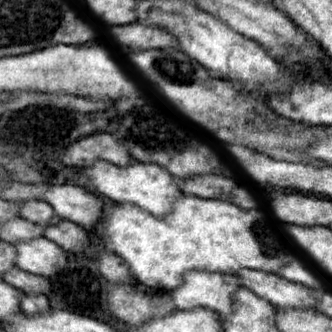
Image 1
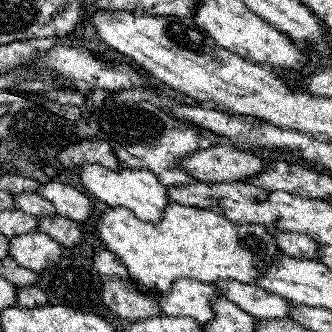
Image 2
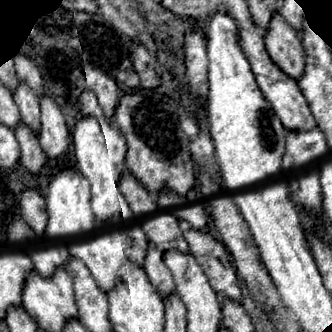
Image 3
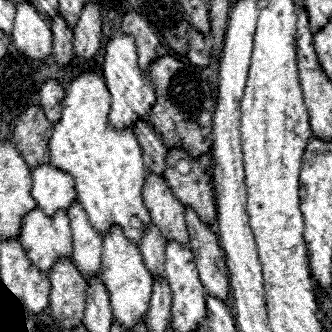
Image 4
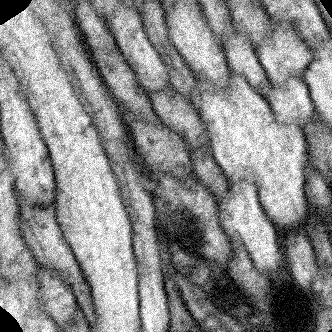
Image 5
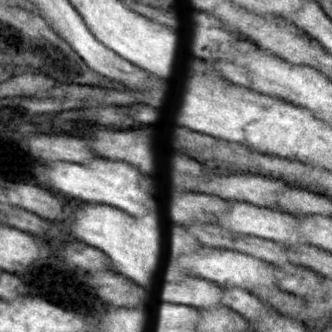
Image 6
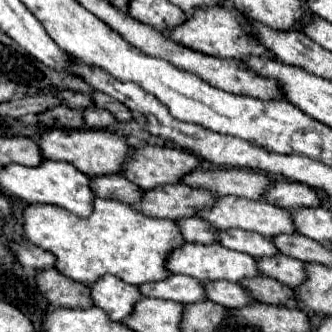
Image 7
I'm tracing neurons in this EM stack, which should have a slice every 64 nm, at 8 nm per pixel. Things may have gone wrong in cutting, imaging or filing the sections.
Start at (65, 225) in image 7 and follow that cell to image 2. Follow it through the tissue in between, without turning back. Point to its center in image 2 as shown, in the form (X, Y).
(204, 245)

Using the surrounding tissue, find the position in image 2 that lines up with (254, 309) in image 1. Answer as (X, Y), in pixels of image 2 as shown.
(243, 323)

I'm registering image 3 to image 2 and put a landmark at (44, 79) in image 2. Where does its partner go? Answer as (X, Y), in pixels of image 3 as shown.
(138, 41)

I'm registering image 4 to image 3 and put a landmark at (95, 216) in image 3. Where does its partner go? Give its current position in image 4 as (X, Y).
(110, 132)

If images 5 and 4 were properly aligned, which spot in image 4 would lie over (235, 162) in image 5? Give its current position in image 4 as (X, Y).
(122, 138)

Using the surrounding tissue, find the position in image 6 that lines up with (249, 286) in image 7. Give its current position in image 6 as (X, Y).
(251, 290)

